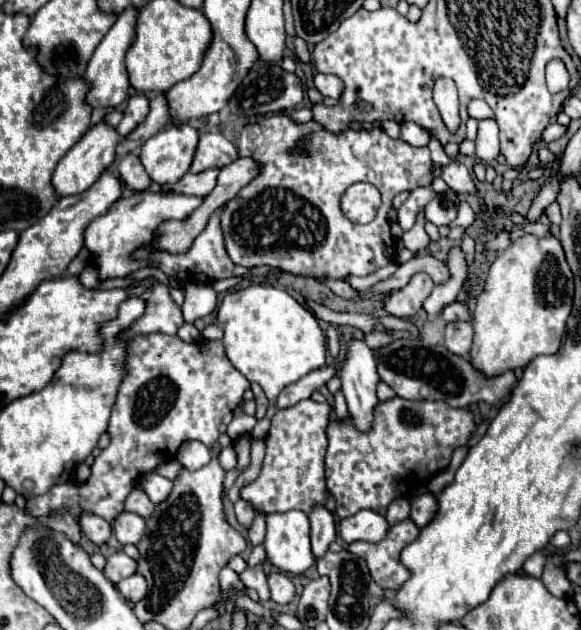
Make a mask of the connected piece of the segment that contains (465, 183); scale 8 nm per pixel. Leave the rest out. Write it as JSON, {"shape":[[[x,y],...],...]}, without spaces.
{"shape":[[[452,160],[448,166],[444,166],[442,180],[456,194],[478,194],[478,190],[476,190],[476,186],[472,182],[472,176],[470,176],[468,168],[462,162],[458,162],[458,160]]]}

